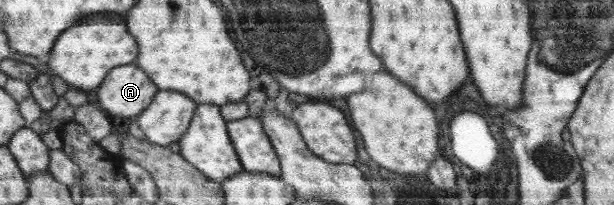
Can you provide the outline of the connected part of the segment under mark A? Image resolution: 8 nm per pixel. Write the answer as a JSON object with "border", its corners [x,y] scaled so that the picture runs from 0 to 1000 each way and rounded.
{"border":[[[208,312],[192,322],[176,366],[176,400],[161,420],[163,532],[179,571],[221,576],[252,483],[261,429],[248,410],[246,371],[235,341]]]}

